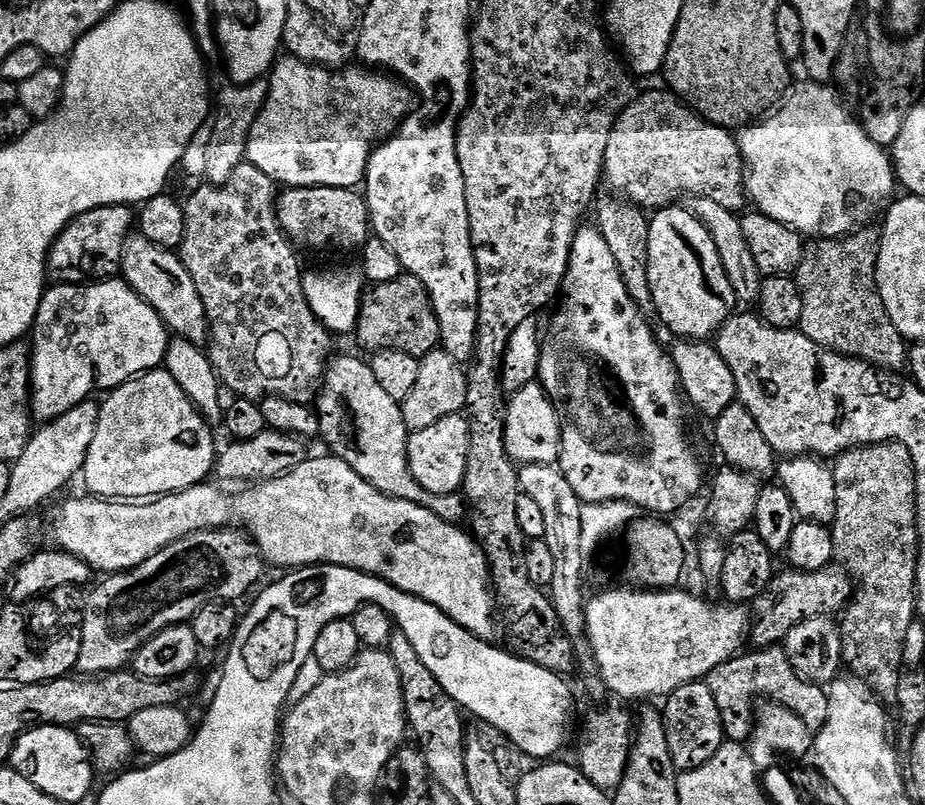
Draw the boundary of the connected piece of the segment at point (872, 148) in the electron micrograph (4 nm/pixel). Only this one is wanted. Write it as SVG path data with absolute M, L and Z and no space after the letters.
M820 82L803 83L804 84L798 85L796 89L793 87L791 91L783 97L782 103L775 111L765 115L755 126L745 127L743 131L739 133L738 143L746 165L746 196L755 211L761 212L763 216L770 218L774 222L780 222L782 226L792 228L805 238L823 238L826 240L847 238L872 226L875 220L877 223L878 218L883 217L884 213L887 212L888 205L892 203L898 192L898 181L896 179L894 161L885 148L878 146L868 137L864 125L860 123L859 119L857 119L853 113L851 116L851 114L844 109L843 102L828 89L828 86Z

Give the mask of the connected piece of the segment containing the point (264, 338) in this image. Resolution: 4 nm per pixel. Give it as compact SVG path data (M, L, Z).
M247 162L240 164L238 170L234 170L234 174L230 174L230 178L226 178L224 184L204 182L200 185L202 185L201 188L189 200L185 199L183 201L186 230L178 249L178 255L186 266L190 278L194 278L194 286L198 286L198 294L202 298L202 306L206 306L208 335L210 337L210 347L207 349L207 353L216 371L216 377L219 378L221 385L227 391L229 388L233 392L231 394L233 397L242 400L259 402L269 398L279 398L289 400L291 404L311 405L318 395L318 385L323 381L325 371L330 363L330 357L333 355L333 337L328 329L321 324L318 317L314 314L314 310L310 310L310 302L306 302L304 272L302 267L300 268L299 258L296 257L298 255L297 249L284 231L280 229L280 222L276 217L277 185L269 176L262 174L262 170L258 170L258 166Z

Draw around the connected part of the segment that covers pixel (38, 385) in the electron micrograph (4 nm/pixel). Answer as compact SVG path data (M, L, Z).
M123 278L110 280L97 280L95 284L58 284L53 283L47 289L40 303L40 309L36 315L36 322L30 329L30 359L32 361L32 386L30 389L30 407L32 415L37 421L47 422L57 420L62 414L69 412L74 406L78 406L83 400L89 399L92 392L107 393L113 388L121 388L127 380L135 380L143 376L145 372L157 371L163 365L164 355L168 353L168 341L170 333L164 325L164 320L157 314L145 300L135 292Z

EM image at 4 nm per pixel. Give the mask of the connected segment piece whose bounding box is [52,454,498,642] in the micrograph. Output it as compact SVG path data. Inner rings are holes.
M331 454L323 455L313 455L294 466L294 470L290 470L285 476L253 483L237 491L240 492L237 496L223 492L228 490L215 483L205 482L181 492L157 496L147 502L105 500L91 494L85 495L85 500L68 500L57 510L56 517L52 520L55 547L61 552L69 552L82 558L82 562L86 562L97 573L115 574L142 566L142 562L154 558L158 550L190 534L204 532L207 528L235 526L252 537L260 549L260 555L269 565L277 564L278 567L284 568L280 570L311 568L313 564L337 564L343 568L357 568L375 579L392 583L406 594L412 594L415 598L438 606L443 614L479 639L495 641L498 605L490 583L488 561L484 559L475 539L465 529L464 533L463 527L448 524L438 518L438 514L414 502L390 498L374 490L374 486L358 478L358 474L354 474L354 470L346 466L346 462Z

